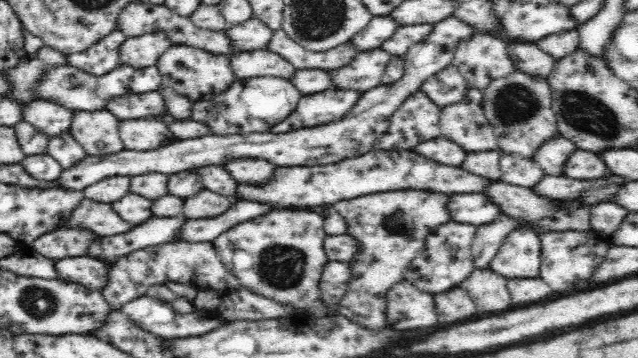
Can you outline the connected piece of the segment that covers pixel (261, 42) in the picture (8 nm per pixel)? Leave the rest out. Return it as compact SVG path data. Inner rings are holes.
M255 16L244 23L229 25L224 32L237 52L264 49L273 35L273 31Z

